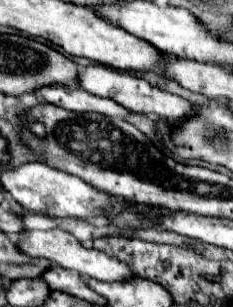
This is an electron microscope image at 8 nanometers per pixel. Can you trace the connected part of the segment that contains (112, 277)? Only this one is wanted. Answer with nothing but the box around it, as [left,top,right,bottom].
[17,228,133,282]

